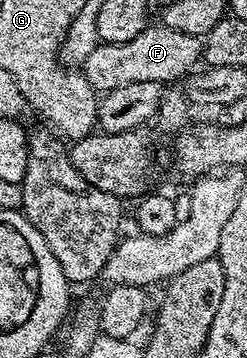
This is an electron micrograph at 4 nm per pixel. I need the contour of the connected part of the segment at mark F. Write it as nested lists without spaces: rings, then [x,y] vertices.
[[[150,25],[143,29],[143,33],[139,33],[139,37],[131,37],[131,41],[101,42],[95,53],[87,57],[83,73],[98,93],[104,93],[111,89],[119,89],[119,85],[131,85],[131,81],[155,81],[169,85],[172,79],[180,80],[188,76],[202,59],[203,43],[198,36],[179,33],[179,29],[171,29],[164,25]]]

